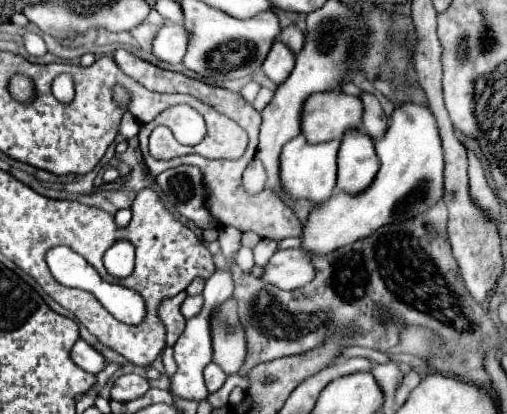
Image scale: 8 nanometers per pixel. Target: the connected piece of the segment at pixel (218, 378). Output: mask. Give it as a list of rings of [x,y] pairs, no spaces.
[[[210,362],[206,368],[204,368],[204,380],[206,380],[206,388],[208,392],[216,392],[218,388],[222,388],[222,384],[226,382],[226,374],[222,372],[222,368],[218,368],[218,364]]]

